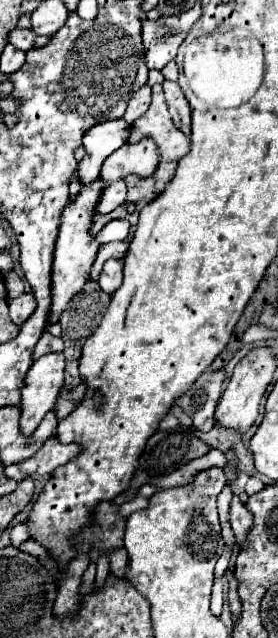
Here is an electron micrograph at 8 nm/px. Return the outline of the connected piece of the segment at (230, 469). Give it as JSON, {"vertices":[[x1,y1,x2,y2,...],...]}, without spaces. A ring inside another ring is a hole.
{"vertices":[[228,449,224,455,226,455,226,465,224,465,226,485,230,487,234,481,238,481,238,463,236,463,236,453,234,453,234,449]]}

